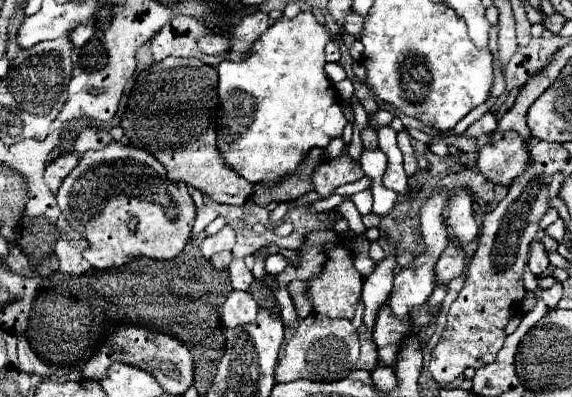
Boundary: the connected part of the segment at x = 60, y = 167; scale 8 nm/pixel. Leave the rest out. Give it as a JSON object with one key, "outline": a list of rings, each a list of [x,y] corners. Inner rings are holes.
{"outline":[[[66,153],[62,157],[58,157],[56,161],[52,161],[48,167],[46,167],[46,173],[44,173],[44,181],[46,185],[50,187],[50,191],[56,195],[62,181],[68,177],[68,173],[78,165],[78,155],[76,153]]]}

